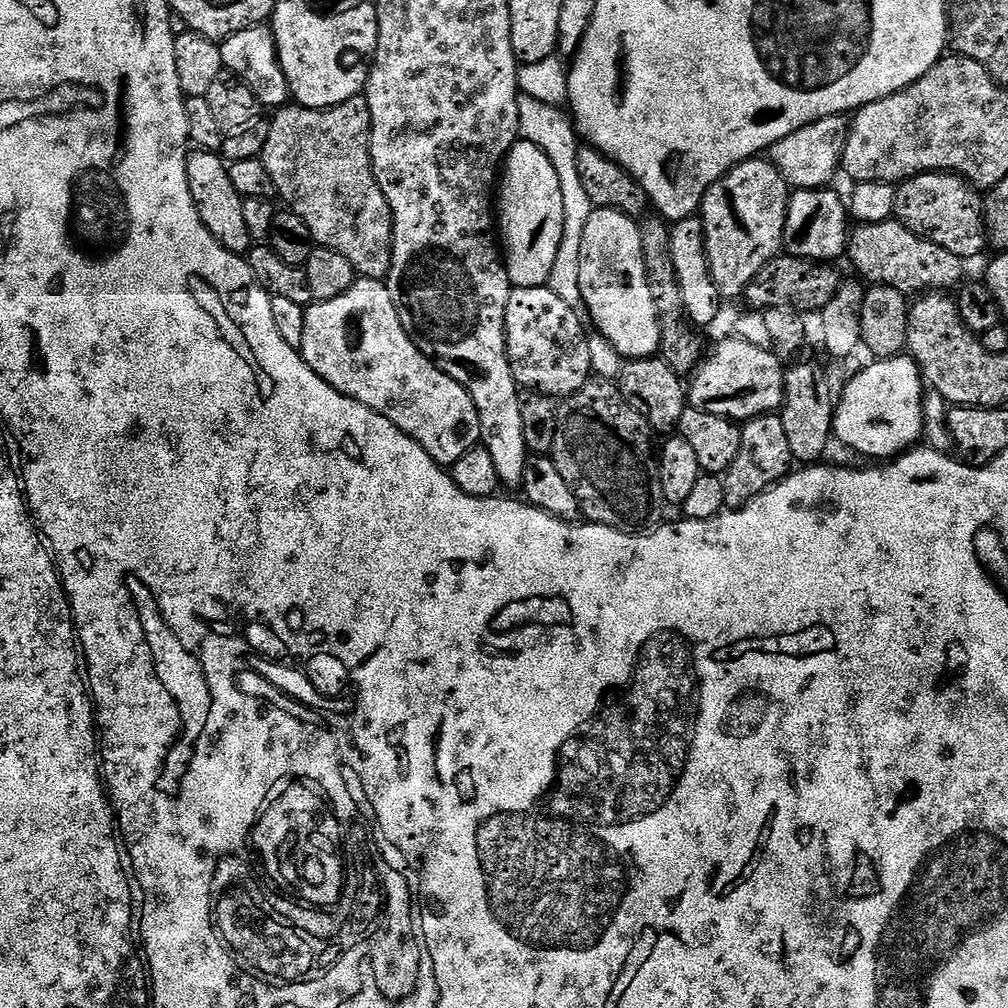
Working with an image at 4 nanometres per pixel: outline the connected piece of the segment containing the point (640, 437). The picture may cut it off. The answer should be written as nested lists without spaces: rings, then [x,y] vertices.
[[[596,378],[574,395],[565,396],[559,401],[558,434],[554,434],[550,455],[563,480],[569,484],[570,490],[574,490],[574,498],[578,498],[585,521],[605,524],[620,532],[644,534],[655,529],[665,519],[666,505],[660,481],[658,448],[655,443],[652,445],[652,439],[654,433],[647,418],[639,408],[626,402],[619,383]]]

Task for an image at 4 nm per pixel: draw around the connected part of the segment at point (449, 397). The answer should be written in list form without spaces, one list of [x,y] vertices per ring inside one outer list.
[[[357,278],[346,290],[346,294],[338,294],[338,298],[315,301],[304,309],[306,327],[302,346],[298,349],[310,370],[318,374],[334,390],[343,396],[357,400],[362,406],[382,414],[402,434],[406,434],[430,458],[441,466],[451,466],[462,458],[470,449],[480,444],[480,419],[478,410],[470,398],[470,394],[454,378],[450,378],[409,338],[402,326],[402,318],[398,318],[398,310],[390,298],[390,290],[384,280]]]

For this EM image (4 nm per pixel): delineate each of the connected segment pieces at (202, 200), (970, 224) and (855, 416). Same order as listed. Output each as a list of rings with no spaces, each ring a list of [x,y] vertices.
[[[196,150],[188,157],[188,181],[190,194],[194,198],[194,206],[210,234],[226,250],[237,254],[247,253],[254,241],[250,230],[246,228],[246,217],[242,214],[245,197],[238,194],[234,182],[230,180],[228,164],[219,151]]]
[[[923,172],[911,176],[897,187],[895,219],[905,224],[914,234],[958,254],[962,258],[976,256],[989,247],[988,233],[984,230],[984,196],[962,176],[954,172]]]
[[[901,354],[892,356],[889,360],[877,359],[876,364],[872,364],[869,368],[864,368],[848,385],[844,388],[844,393],[839,393],[838,403],[836,404],[836,419],[834,421],[834,436],[837,441],[841,440],[848,448],[853,448],[856,452],[861,452],[864,456],[877,456],[877,461],[884,462],[889,458],[895,458],[919,445],[924,436],[924,418],[923,418],[923,400],[926,391],[926,381],[920,371],[919,364],[912,359],[911,355]]]

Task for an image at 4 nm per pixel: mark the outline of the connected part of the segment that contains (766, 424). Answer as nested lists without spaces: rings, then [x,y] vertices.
[[[779,414],[756,416],[753,420],[743,421],[740,429],[742,446],[738,458],[722,473],[726,490],[725,509],[735,510],[746,507],[751,500],[758,498],[767,488],[773,488],[793,471],[794,461],[790,454],[790,441],[782,427]]]

